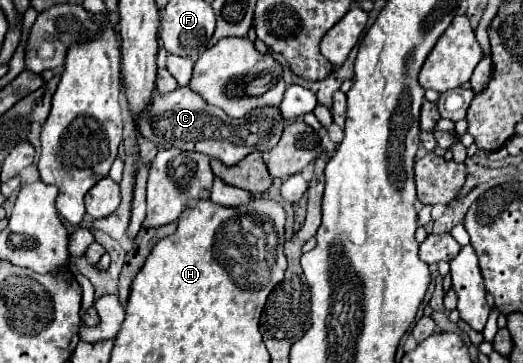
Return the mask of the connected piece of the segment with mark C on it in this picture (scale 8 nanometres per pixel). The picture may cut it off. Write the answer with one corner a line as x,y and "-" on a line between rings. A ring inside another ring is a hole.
176,88
170,94
160,96
158,92
152,98
150,110
138,122
140,134
154,142
160,150
174,146
180,150
194,150
208,154
210,158
222,160
226,166
238,164
244,156
252,152
268,152
280,140
282,130
286,128
286,118
280,114
278,106
260,106
254,112
248,112
244,118
230,118
218,106
208,106
200,94
192,88

